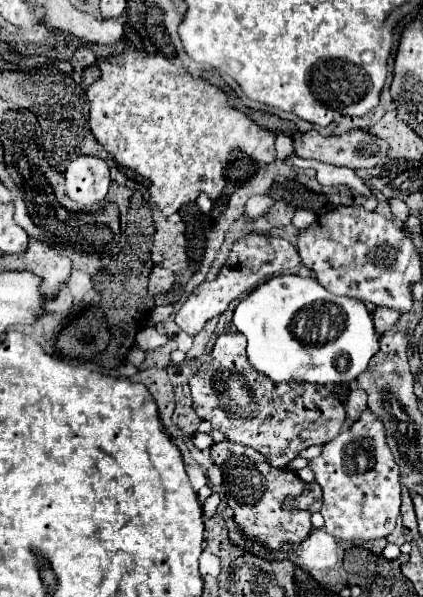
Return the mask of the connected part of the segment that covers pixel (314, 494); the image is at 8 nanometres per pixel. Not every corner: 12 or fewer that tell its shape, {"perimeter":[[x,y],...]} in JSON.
{"perimeter":[[306,483],[298,499],[288,499],[284,507],[306,509],[322,507],[322,489],[318,483]]}

